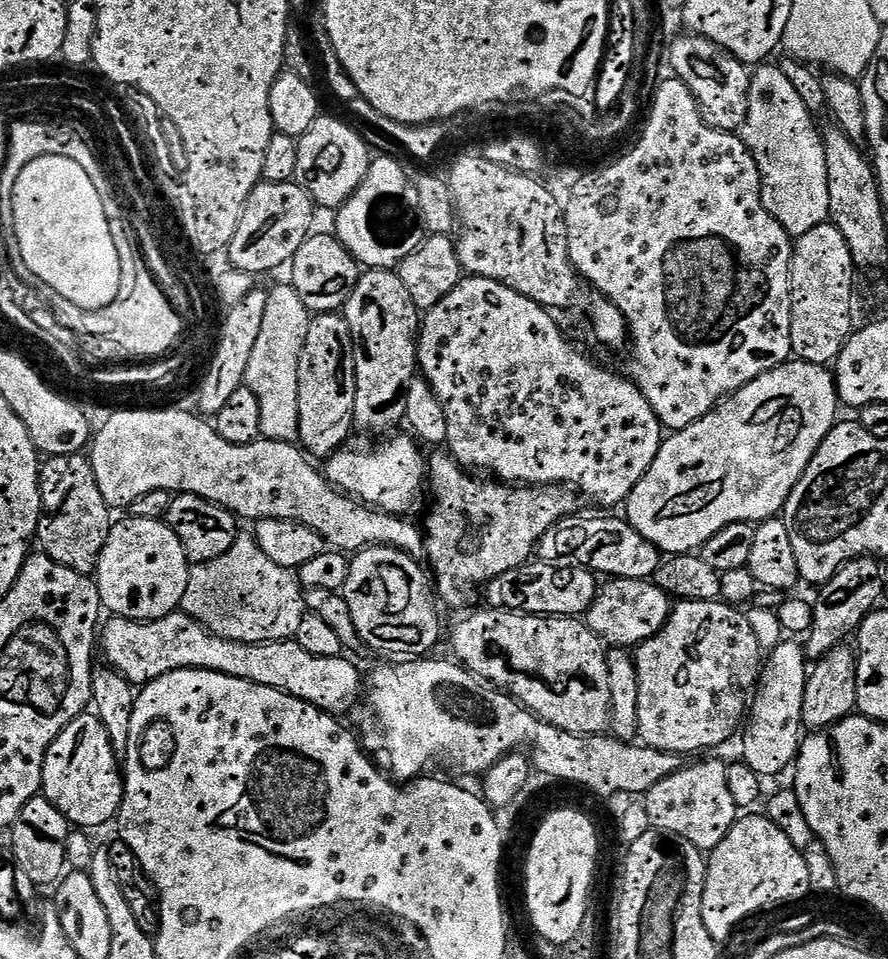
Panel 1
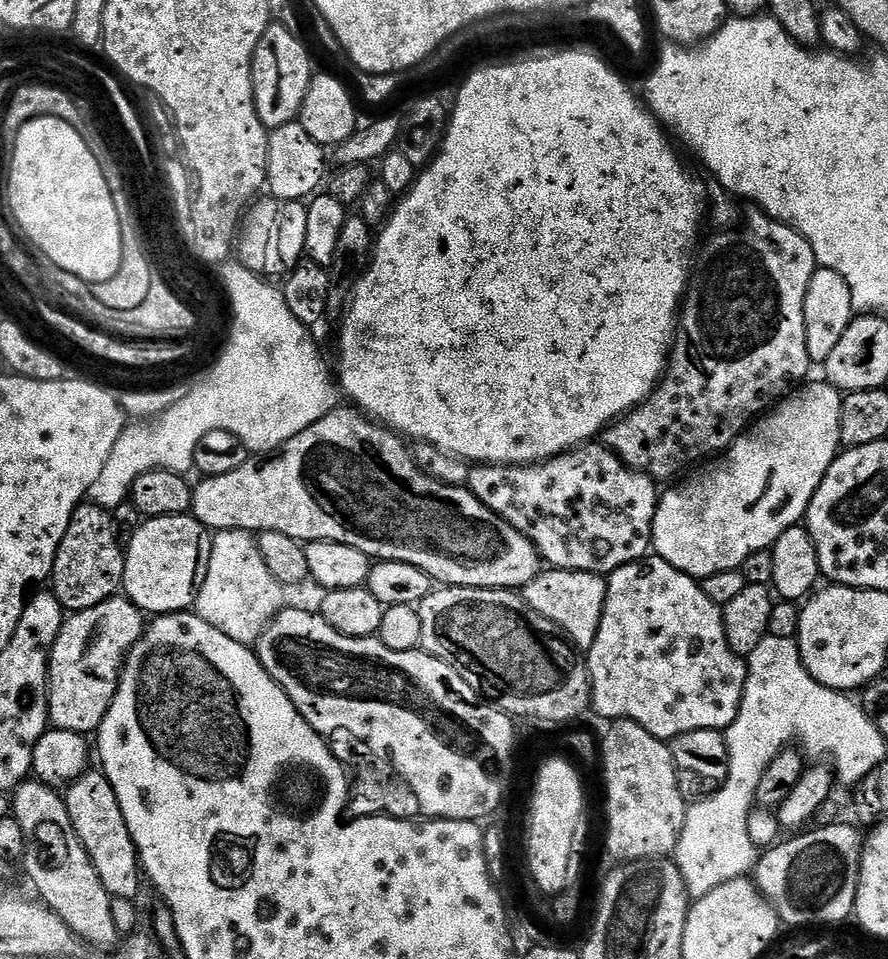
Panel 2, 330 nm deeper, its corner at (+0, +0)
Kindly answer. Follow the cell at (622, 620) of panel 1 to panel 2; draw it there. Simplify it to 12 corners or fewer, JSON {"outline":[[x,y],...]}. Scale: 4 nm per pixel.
{"outline":[[553,568],[522,595],[581,653],[598,638],[608,581]]}

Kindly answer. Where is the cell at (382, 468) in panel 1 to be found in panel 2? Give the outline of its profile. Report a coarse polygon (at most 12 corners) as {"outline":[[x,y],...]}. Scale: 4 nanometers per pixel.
{"outline":[[337,406],[203,477],[213,533],[342,542],[522,590],[532,541]]}

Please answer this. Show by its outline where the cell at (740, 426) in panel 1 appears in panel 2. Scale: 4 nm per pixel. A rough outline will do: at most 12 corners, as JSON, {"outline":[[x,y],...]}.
{"outline":[[797,387],[659,497],[652,548],[735,572],[807,517],[842,393]]}

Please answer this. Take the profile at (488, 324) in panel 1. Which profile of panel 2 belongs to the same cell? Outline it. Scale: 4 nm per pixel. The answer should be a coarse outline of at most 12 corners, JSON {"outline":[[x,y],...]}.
{"outline":[[589,442],[468,469],[549,569],[652,548],[657,481]]}

